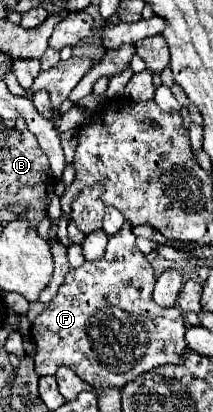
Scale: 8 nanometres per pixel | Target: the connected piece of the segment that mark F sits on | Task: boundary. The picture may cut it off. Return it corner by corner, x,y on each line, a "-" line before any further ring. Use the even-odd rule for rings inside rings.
125,221
121,231
109,239
101,261
85,261
81,267
69,267
57,295
31,325
31,337
37,349
33,357
37,375
55,375
59,365
67,365
95,389
123,387
153,367
181,361
181,353
187,349
183,315
177,307
159,307
153,301
155,271
137,249
135,239
129,221

